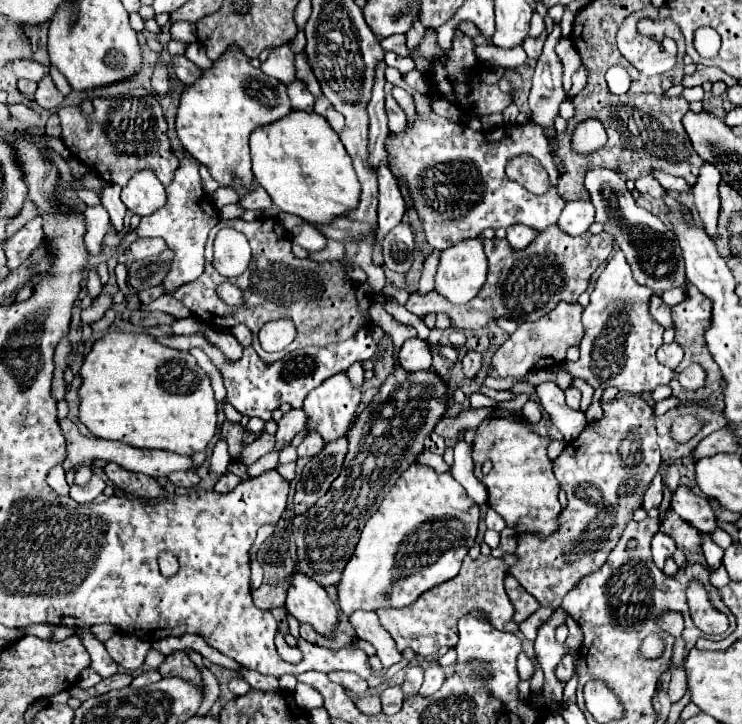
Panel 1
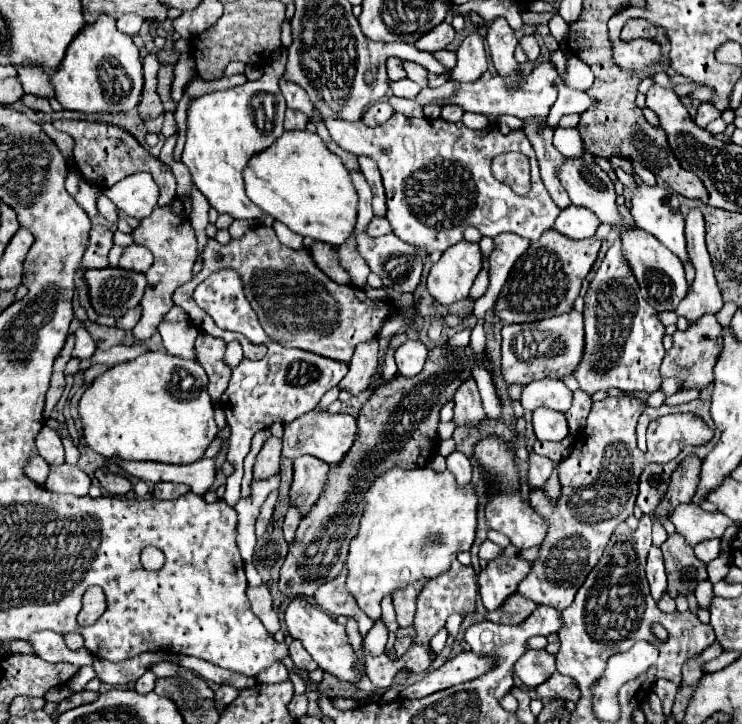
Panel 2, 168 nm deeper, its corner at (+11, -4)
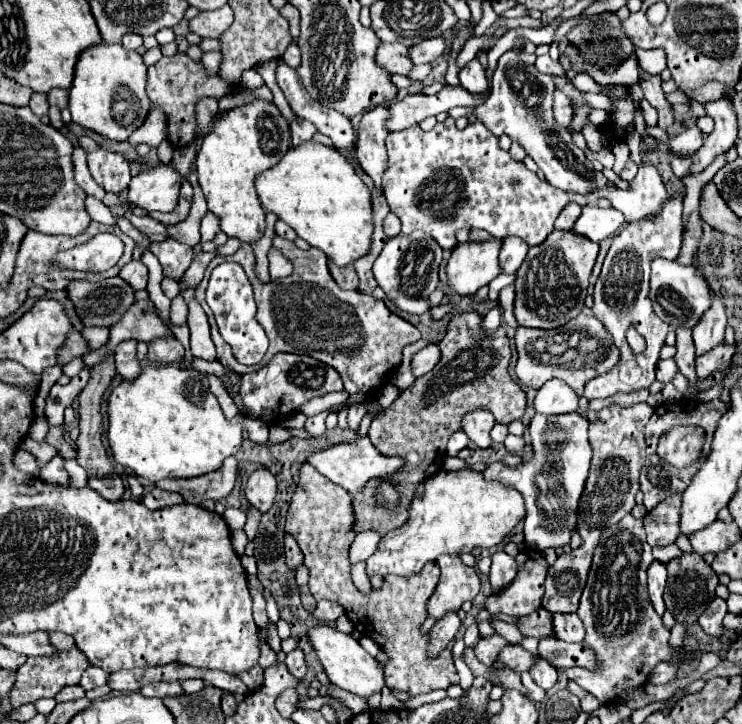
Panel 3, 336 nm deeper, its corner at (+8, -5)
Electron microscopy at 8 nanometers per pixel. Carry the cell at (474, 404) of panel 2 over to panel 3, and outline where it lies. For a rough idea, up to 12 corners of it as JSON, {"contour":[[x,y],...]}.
{"contour":[[486,409],[464,415],[462,429],[478,449],[492,447],[494,417]]}

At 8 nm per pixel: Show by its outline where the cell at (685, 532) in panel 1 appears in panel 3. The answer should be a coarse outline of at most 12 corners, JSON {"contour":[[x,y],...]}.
{"contour":[[698,553],[670,561],[664,591],[676,623],[696,623],[718,575]]}

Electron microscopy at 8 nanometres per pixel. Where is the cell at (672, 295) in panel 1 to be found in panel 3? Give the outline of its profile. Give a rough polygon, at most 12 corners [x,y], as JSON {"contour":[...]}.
{"contour":[[712,293],[712,307],[692,329],[696,357],[724,341],[726,311]]}

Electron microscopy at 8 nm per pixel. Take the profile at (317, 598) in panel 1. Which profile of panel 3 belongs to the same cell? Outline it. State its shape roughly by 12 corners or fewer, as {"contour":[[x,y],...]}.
{"contour":[[328,625],[310,641],[328,679],[368,699],[386,685],[378,661]]}

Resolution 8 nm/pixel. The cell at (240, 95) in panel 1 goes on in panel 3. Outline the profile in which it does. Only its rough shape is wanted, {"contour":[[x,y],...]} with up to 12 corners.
{"contour":[[274,103],[216,119],[196,159],[208,211],[242,243],[264,235],[254,179],[290,149]]}

